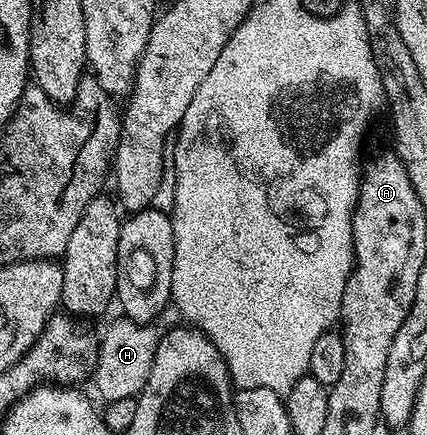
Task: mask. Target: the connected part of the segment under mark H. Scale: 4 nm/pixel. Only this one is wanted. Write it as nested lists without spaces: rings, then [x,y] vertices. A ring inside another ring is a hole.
[[[121,321],[122,323],[114,323],[103,334],[100,339],[100,348],[98,350],[98,366],[94,369],[92,376],[92,384],[98,390],[98,395],[102,401],[106,403],[115,403],[121,399],[134,399],[146,386],[147,379],[151,378],[152,369],[155,370],[156,364],[154,354],[158,348],[159,332],[154,332],[153,326],[145,323],[131,323],[129,321]]]

